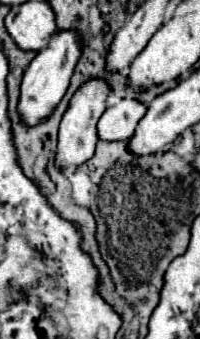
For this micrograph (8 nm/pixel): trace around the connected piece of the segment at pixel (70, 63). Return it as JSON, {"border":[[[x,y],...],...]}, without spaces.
{"border":[[[53,33],[47,39],[45,49],[37,53],[37,57],[31,61],[31,65],[23,75],[21,95],[17,103],[17,113],[23,125],[35,127],[39,123],[45,123],[53,115],[53,111],[57,109],[59,101],[67,91],[77,59],[79,59],[79,37],[75,37],[75,33]]]}

